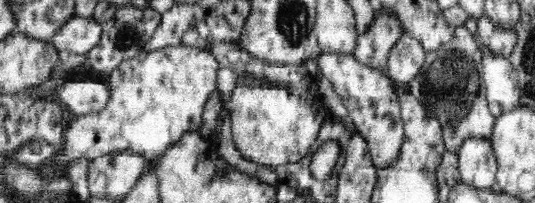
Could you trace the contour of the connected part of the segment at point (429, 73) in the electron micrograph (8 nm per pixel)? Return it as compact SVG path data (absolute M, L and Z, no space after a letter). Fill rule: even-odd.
M463 25L461 28L457 28L453 40L449 41L448 45L437 49L437 52L428 53L421 73L415 79L411 79L411 83L406 84L405 89L408 89L408 93L419 100L428 116L440 122L446 150L457 152L469 137L485 140L490 139L493 135L496 118L488 108L485 89L479 74L479 62L480 46L477 44L477 38L466 30L466 25Z

